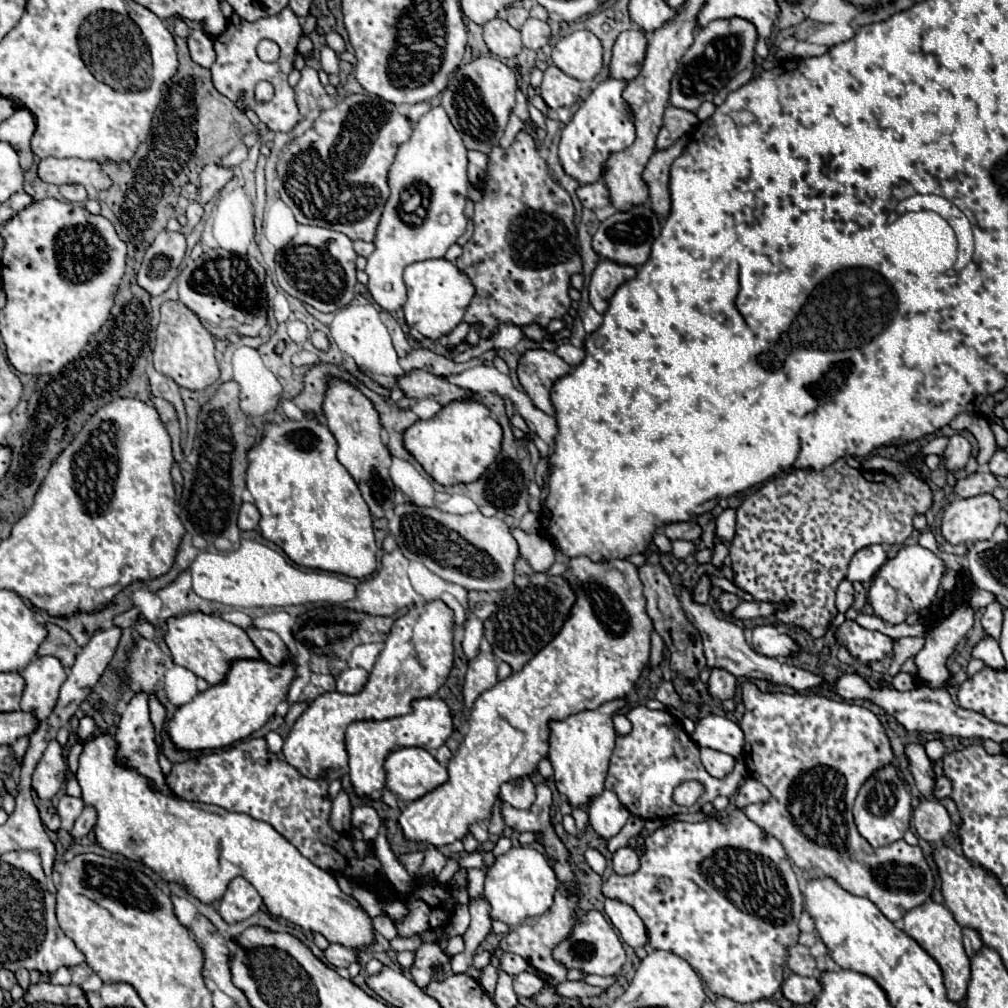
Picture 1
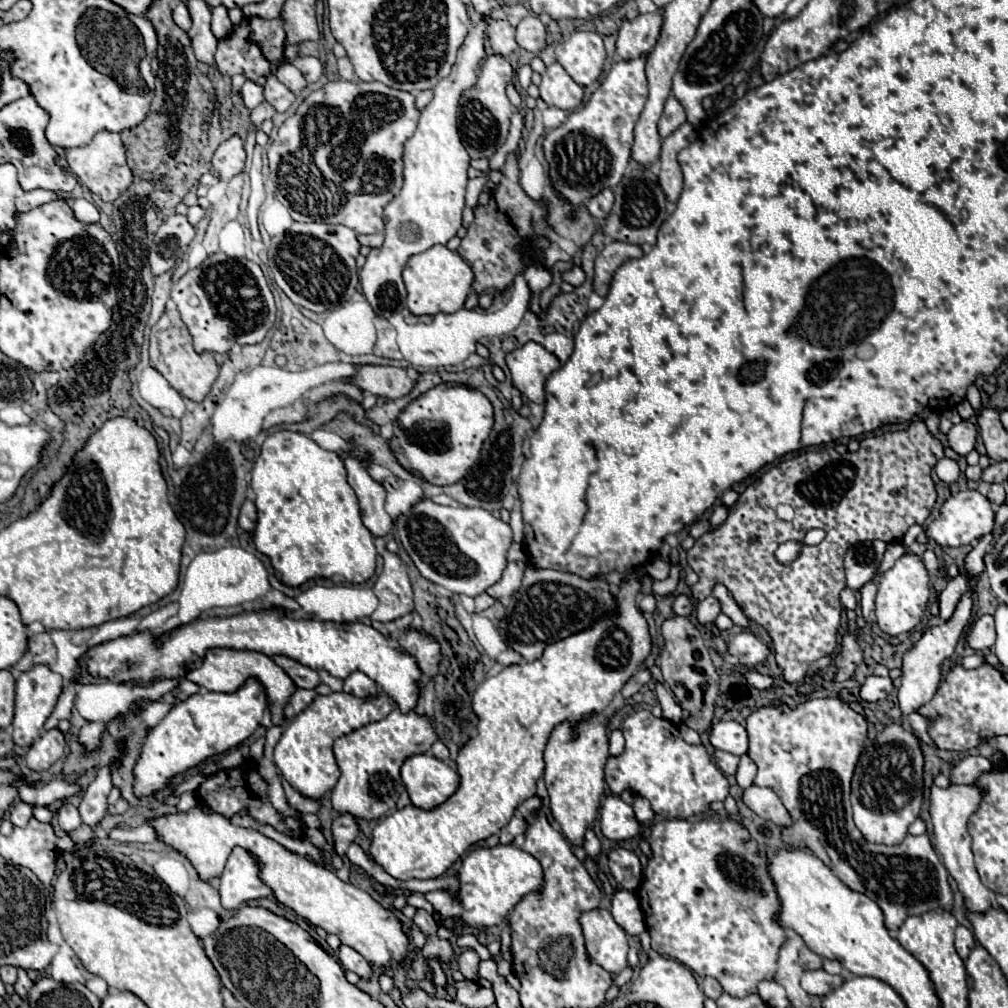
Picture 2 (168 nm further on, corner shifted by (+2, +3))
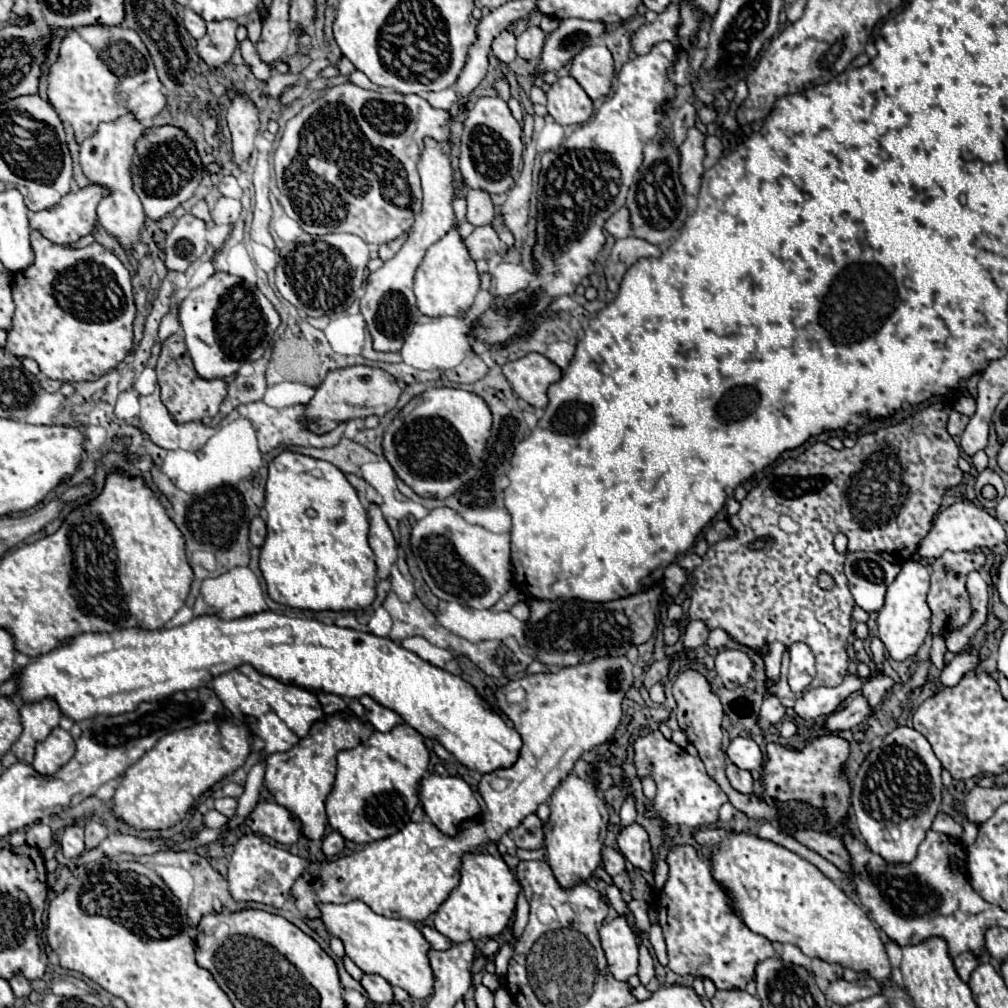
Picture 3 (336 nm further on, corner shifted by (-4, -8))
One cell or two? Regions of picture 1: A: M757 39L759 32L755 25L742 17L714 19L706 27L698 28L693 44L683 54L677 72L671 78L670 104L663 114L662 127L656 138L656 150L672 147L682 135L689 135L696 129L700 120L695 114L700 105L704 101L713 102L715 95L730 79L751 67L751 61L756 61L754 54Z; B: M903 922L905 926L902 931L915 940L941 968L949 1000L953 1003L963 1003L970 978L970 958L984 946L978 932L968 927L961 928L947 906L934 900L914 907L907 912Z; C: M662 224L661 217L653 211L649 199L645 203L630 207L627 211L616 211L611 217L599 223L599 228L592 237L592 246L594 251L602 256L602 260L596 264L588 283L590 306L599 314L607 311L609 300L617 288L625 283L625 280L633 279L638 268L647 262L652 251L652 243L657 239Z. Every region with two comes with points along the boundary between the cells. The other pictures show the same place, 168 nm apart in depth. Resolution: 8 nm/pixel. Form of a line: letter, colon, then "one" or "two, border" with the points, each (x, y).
A: two, border (669, 104), (684, 108), (694, 114)
B: two, border (962, 928), (963, 949), (969, 958)
C: two, border (602, 258), (605, 257), (624, 264), (631, 264), (637, 268)

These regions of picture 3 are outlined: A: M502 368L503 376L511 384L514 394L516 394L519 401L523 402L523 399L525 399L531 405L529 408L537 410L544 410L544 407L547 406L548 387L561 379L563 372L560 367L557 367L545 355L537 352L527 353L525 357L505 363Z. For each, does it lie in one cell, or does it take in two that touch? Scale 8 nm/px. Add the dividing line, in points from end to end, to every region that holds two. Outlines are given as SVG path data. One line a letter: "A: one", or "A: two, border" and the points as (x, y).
A: one

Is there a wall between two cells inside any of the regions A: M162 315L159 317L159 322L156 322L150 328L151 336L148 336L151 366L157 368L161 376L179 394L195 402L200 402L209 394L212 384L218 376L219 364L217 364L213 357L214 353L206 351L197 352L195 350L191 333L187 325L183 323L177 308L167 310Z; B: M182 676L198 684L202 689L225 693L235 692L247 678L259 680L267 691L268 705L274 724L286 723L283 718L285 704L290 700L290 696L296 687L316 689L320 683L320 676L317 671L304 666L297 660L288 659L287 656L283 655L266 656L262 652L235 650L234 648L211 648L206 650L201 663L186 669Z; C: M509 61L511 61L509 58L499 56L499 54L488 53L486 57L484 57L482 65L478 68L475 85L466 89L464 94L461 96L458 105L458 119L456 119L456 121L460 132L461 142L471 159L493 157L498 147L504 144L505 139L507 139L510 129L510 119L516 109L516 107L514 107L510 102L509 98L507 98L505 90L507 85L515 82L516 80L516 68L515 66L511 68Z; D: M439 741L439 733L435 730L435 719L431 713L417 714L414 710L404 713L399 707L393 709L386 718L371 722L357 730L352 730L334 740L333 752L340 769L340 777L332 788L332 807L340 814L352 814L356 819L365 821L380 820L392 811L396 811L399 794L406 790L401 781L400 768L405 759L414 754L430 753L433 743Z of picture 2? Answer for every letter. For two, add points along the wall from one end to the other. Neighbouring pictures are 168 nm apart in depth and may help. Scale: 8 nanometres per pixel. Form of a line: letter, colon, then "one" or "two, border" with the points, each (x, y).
A: one
B: two, border (269, 657), (283, 671), (296, 686)
C: one
D: one

